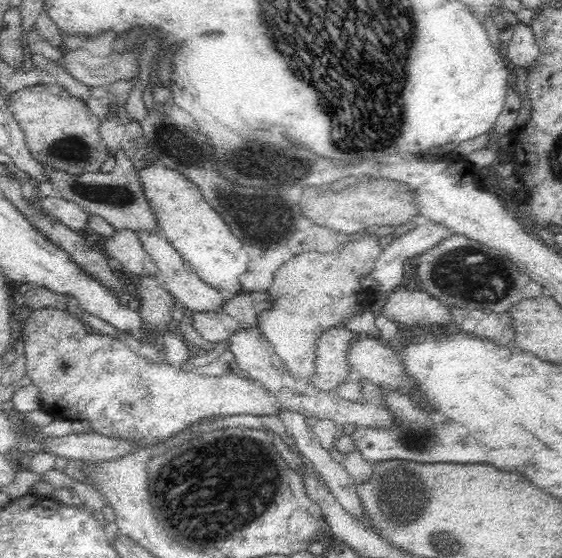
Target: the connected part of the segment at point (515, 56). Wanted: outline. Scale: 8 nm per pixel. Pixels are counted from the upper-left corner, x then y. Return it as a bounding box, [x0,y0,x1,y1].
[507,21,538,68]

